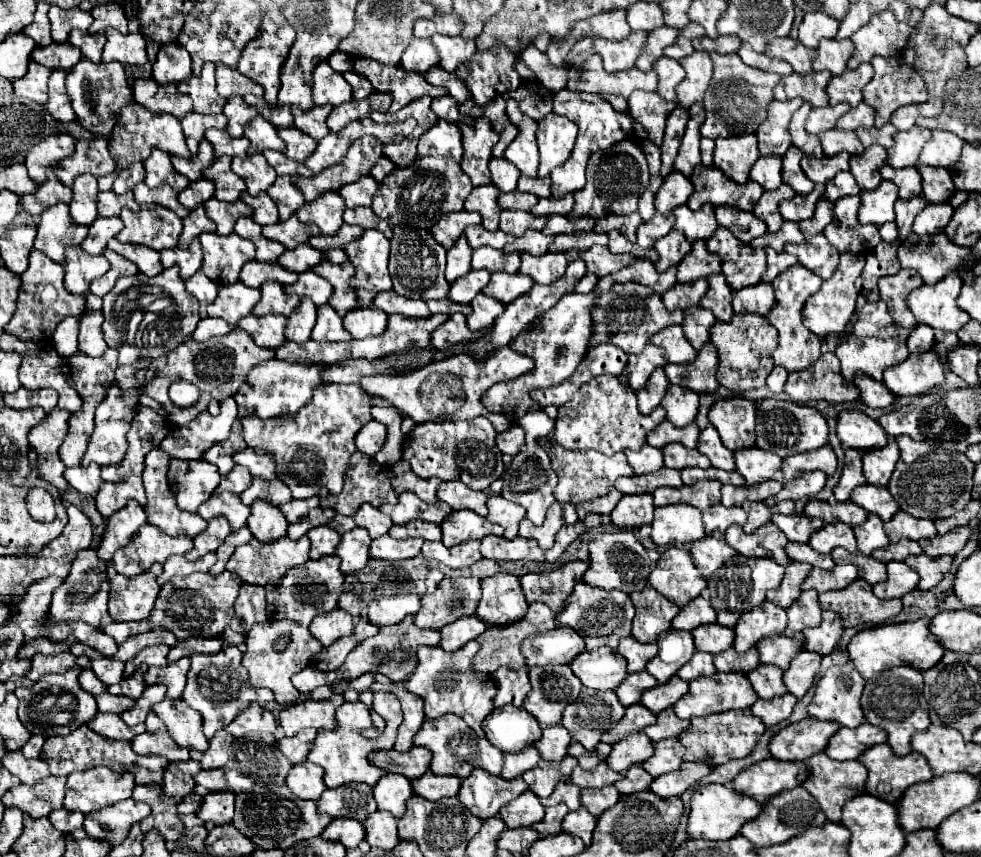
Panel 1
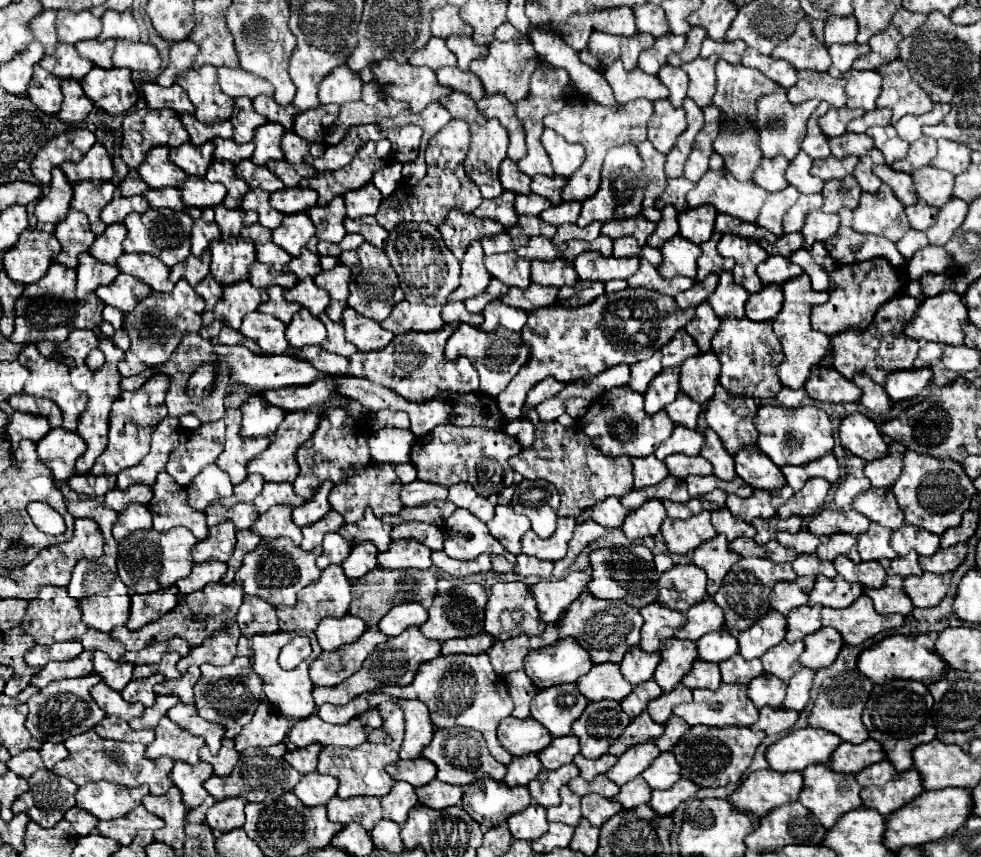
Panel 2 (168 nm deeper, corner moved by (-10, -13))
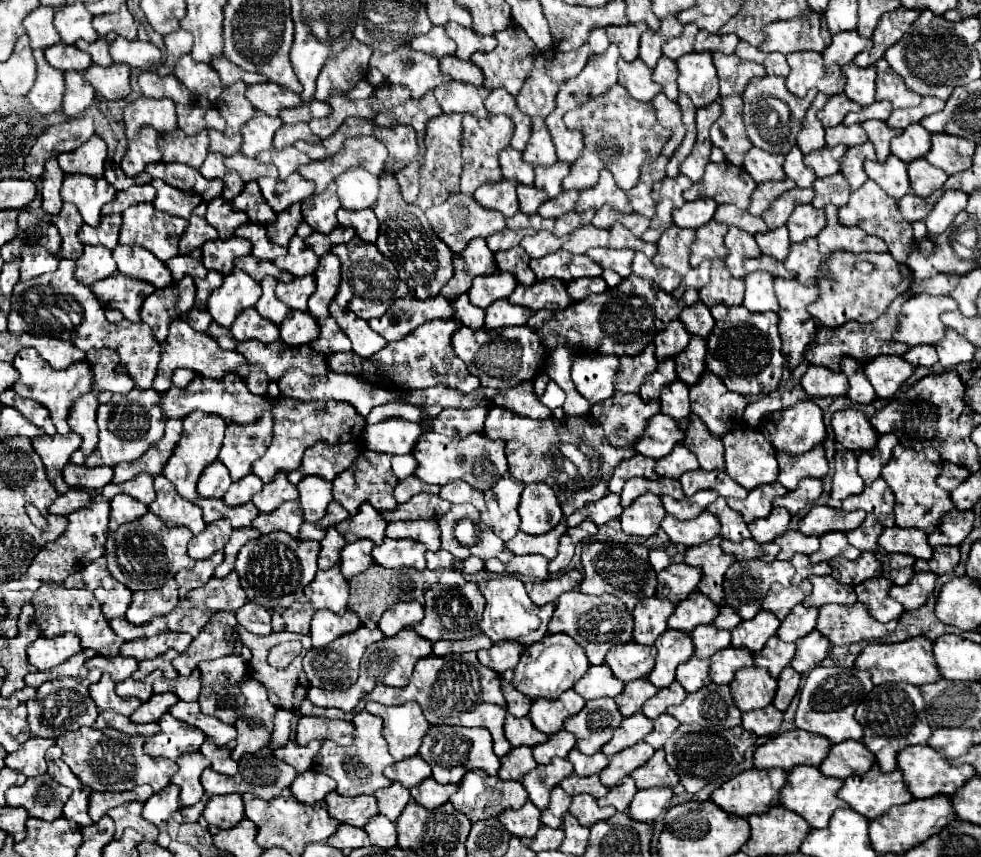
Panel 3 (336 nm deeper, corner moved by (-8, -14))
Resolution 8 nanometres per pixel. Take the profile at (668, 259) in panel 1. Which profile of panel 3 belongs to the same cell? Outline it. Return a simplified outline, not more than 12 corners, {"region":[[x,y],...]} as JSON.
{"region":[[670,226],[658,240],[656,266],[684,276],[694,230]]}

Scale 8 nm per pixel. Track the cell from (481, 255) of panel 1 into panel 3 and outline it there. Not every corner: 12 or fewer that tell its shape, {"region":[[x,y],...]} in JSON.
{"region":[[520,246],[494,254],[500,272],[530,286],[536,276]]}

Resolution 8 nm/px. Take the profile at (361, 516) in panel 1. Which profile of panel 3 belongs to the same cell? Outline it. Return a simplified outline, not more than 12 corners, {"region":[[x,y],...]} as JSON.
{"region":[[368,502],[336,530],[346,542],[382,544],[386,522]]}

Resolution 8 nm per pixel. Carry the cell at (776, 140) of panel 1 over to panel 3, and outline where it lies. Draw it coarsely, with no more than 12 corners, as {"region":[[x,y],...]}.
{"region":[[782,76],[746,86],[750,142],[788,154],[816,98],[788,92]]}

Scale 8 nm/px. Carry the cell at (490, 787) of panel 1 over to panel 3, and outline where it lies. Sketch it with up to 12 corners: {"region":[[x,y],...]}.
{"region":[[472,770],[450,798],[470,822],[518,810],[520,782]]}

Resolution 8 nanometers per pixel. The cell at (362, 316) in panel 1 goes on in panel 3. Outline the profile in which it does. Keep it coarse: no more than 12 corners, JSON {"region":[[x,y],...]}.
{"region":[[330,304],[352,350],[370,358],[388,344],[366,320]]}

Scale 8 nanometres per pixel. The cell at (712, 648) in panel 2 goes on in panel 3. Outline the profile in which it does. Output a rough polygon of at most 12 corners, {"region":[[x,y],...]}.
{"region":[[716,626],[692,632],[694,656],[712,658],[730,646],[732,634]]}

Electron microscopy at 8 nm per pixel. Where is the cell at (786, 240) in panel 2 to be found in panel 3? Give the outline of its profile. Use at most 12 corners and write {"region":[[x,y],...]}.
{"region":[[788,228],[758,234],[756,242],[768,256],[784,260],[790,238]]}

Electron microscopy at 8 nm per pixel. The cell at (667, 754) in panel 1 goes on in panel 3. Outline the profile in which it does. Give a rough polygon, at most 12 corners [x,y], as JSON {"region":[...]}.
{"region":[[664,750],[630,774],[638,788],[678,786]]}

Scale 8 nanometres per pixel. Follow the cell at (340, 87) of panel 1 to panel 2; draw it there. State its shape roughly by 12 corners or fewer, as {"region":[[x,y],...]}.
{"region":[[348,65],[320,81],[320,101],[360,101],[362,79]]}

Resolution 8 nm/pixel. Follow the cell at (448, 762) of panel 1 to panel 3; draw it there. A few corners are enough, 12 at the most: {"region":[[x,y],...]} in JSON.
{"region":[[430,726],[420,756],[440,784],[494,774],[486,728]]}

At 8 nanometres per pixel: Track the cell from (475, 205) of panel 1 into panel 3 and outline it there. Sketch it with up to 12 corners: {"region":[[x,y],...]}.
{"region":[[516,182],[480,186],[474,200],[506,218],[518,212]]}

